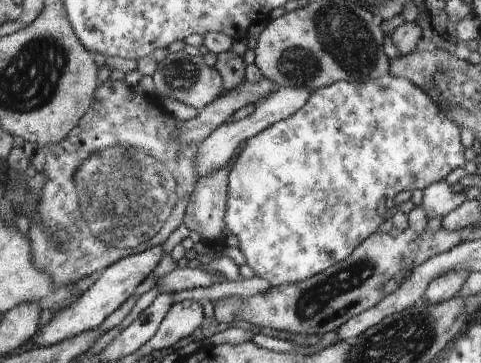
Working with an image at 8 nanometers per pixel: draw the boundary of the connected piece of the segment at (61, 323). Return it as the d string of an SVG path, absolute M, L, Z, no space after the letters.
M162 245L152 248L147 252L133 254L124 257L123 260L116 261L111 267L104 269L101 277L90 287L84 291L76 304L67 309L54 311L49 315L46 325L36 333L32 339L34 347L50 347L70 339L74 335L80 335L82 331L90 331L102 325L103 321L112 313L114 313L129 297L134 295L136 288L144 282L149 275L153 274L160 259L162 259Z

